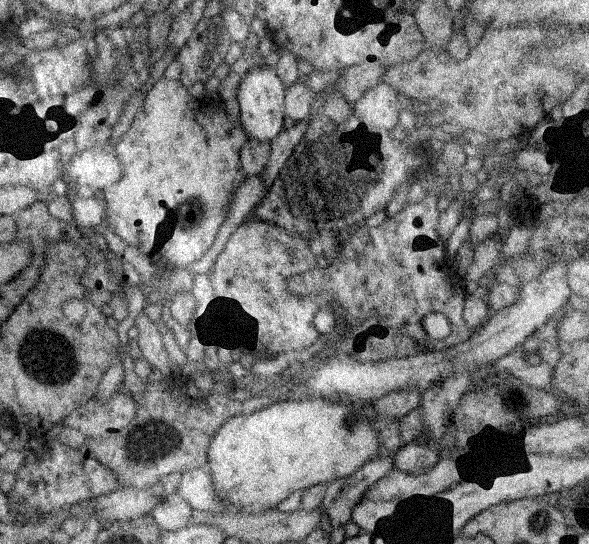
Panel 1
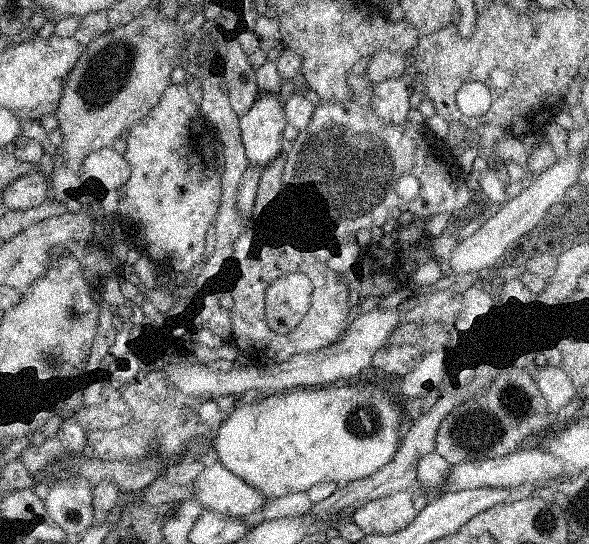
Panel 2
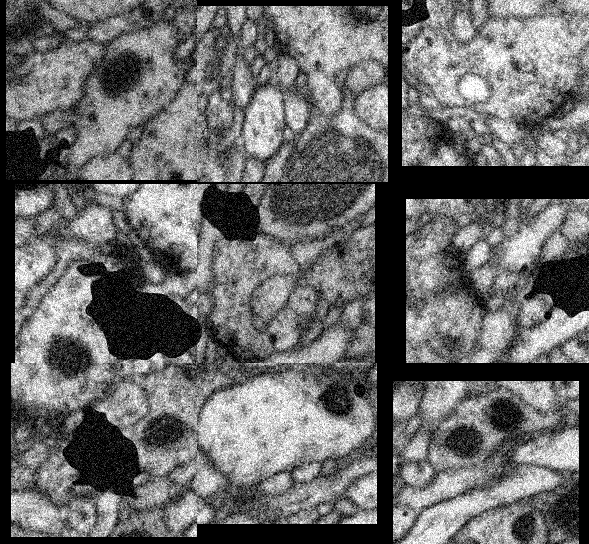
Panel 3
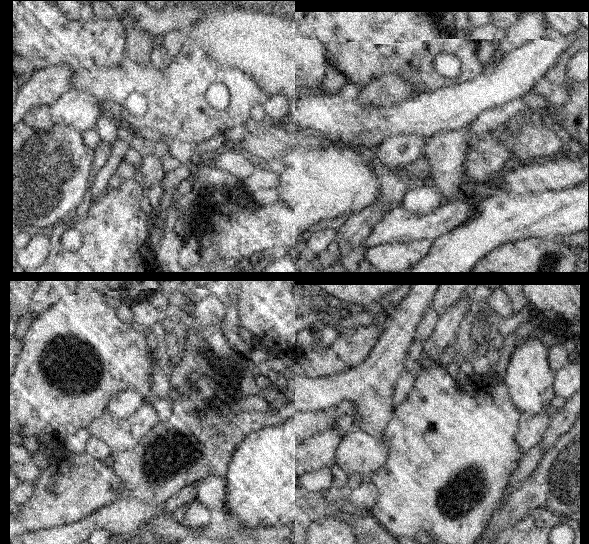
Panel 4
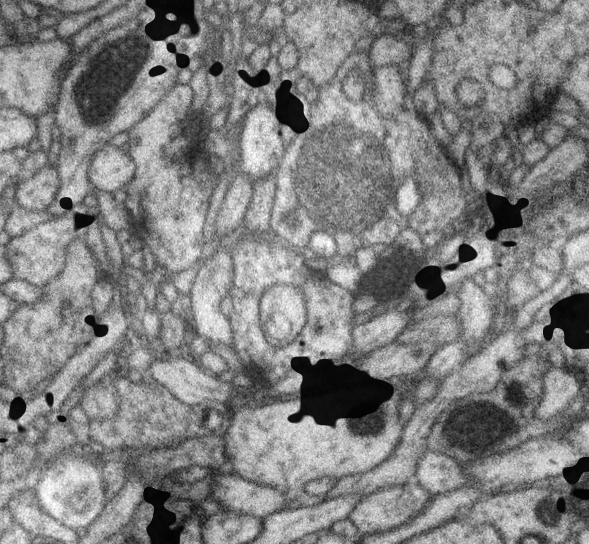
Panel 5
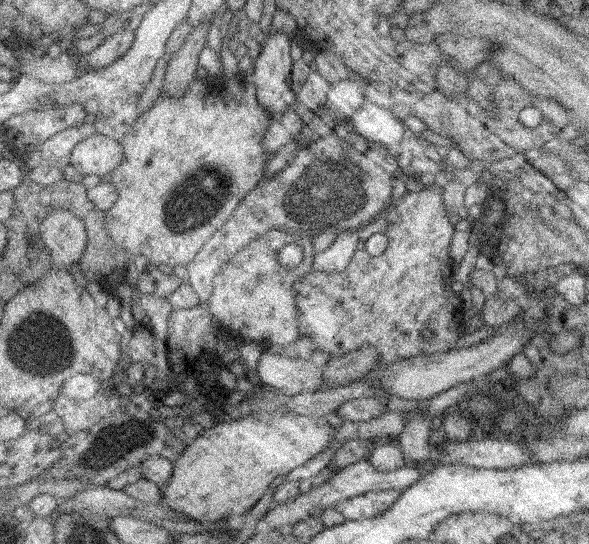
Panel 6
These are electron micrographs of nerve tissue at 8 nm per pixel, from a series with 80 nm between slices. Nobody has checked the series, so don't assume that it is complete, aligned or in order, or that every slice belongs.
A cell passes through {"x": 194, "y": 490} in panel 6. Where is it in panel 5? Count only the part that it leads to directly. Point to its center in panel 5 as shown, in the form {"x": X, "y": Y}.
{"x": 342, "y": 431}

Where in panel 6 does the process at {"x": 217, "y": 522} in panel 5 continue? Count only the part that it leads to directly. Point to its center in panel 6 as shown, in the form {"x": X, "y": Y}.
{"x": 142, "y": 535}

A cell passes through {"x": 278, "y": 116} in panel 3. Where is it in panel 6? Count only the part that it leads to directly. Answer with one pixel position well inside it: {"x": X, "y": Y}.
{"x": 271, "y": 75}

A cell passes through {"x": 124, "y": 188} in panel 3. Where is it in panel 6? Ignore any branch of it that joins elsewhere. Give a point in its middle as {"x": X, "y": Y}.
{"x": 98, "y": 155}

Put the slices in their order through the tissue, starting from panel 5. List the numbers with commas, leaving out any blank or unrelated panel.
5, 2, 3, 1, 4, 6

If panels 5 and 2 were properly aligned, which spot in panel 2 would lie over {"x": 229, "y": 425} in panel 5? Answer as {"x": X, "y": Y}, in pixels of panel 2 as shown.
{"x": 228, "y": 418}

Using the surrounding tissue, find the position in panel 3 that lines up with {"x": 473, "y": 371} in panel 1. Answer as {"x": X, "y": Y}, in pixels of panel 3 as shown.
{"x": 464, "y": 387}

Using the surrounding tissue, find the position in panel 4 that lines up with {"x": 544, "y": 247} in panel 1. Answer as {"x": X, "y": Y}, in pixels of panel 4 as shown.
{"x": 248, "y": 247}

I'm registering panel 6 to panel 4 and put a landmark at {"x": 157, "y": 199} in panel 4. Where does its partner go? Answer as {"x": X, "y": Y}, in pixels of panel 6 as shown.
{"x": 461, "y": 209}

